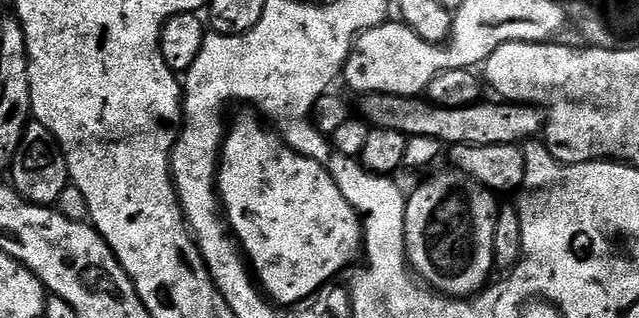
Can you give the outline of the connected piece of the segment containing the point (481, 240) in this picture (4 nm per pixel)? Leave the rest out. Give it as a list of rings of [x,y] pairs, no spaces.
[[[458,171],[439,173],[409,193],[405,215],[407,264],[422,284],[446,297],[464,299],[488,284],[487,276],[495,269],[495,201],[496,194]]]

